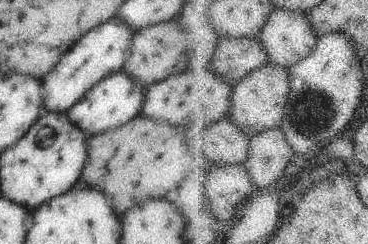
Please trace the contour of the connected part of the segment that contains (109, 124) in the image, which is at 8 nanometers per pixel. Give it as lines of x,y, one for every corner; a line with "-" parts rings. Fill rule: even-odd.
123,69
105,77
94,87
91,87
82,99
79,99
67,112
69,120
78,128
83,129
87,135
103,133
115,127
121,127
123,123
131,121
133,117
139,115
143,107
143,99
146,93
143,93
143,86
136,82

